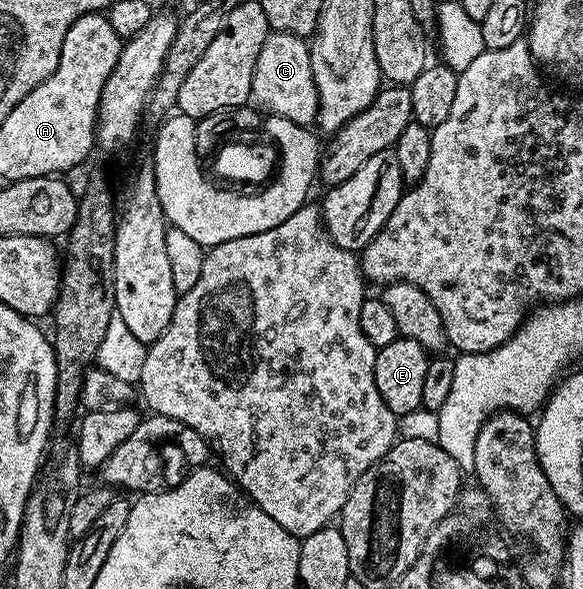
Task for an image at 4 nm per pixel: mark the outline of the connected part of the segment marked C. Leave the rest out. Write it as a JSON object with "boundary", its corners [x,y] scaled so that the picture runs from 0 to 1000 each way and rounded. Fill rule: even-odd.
{"boundary":[[[465,53],[460,58],[455,76],[448,76],[448,90],[441,90],[431,168],[453,190],[480,195],[523,217],[532,217],[545,204],[547,160],[537,138],[533,83],[521,61],[497,59],[487,53]]]}

